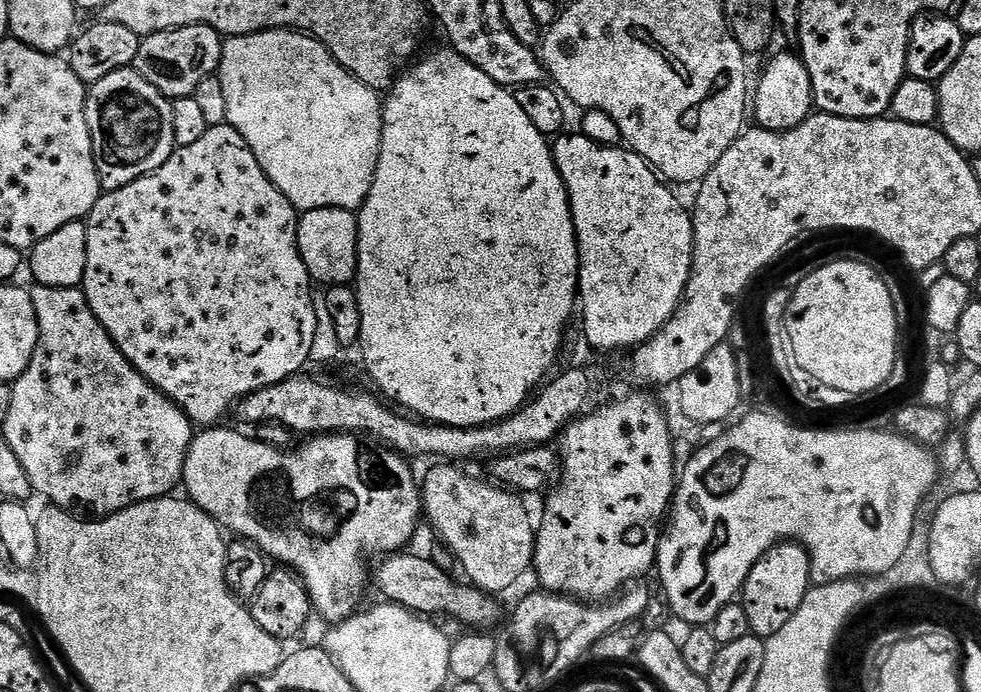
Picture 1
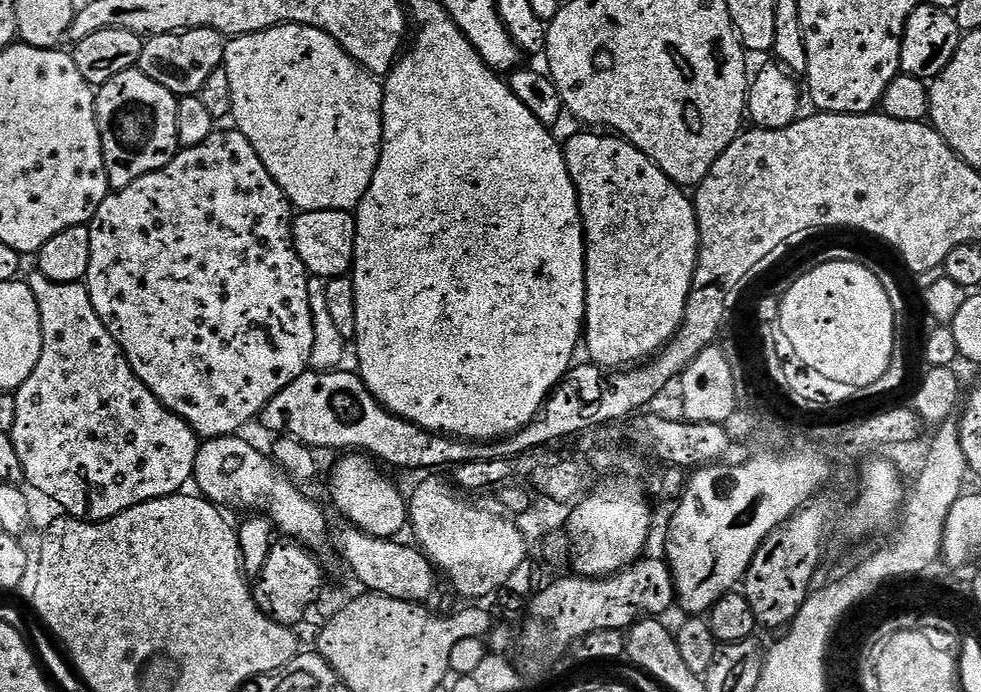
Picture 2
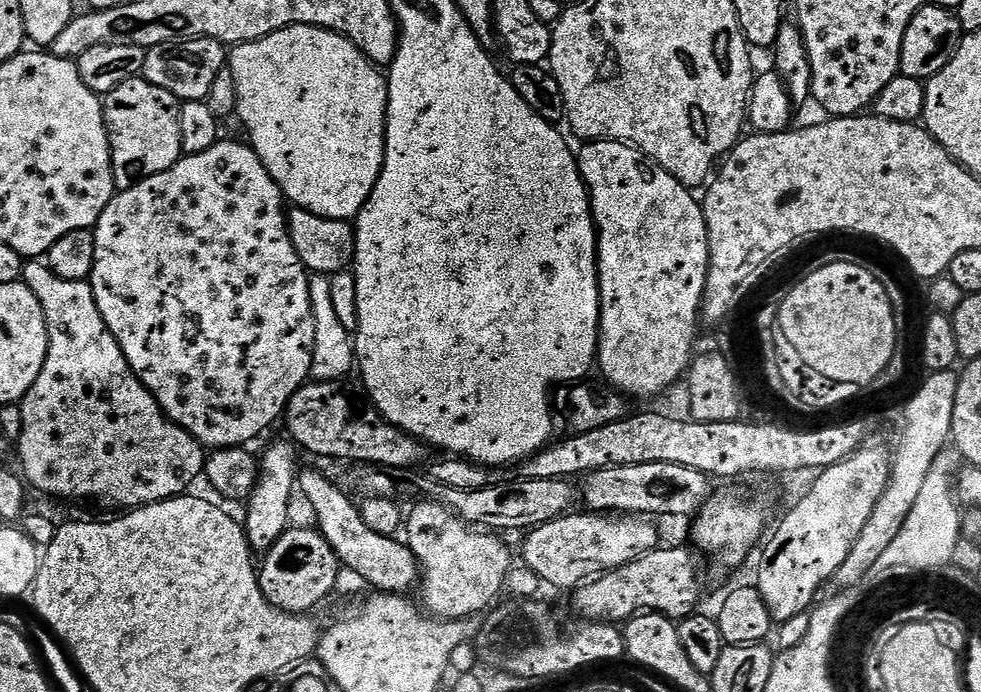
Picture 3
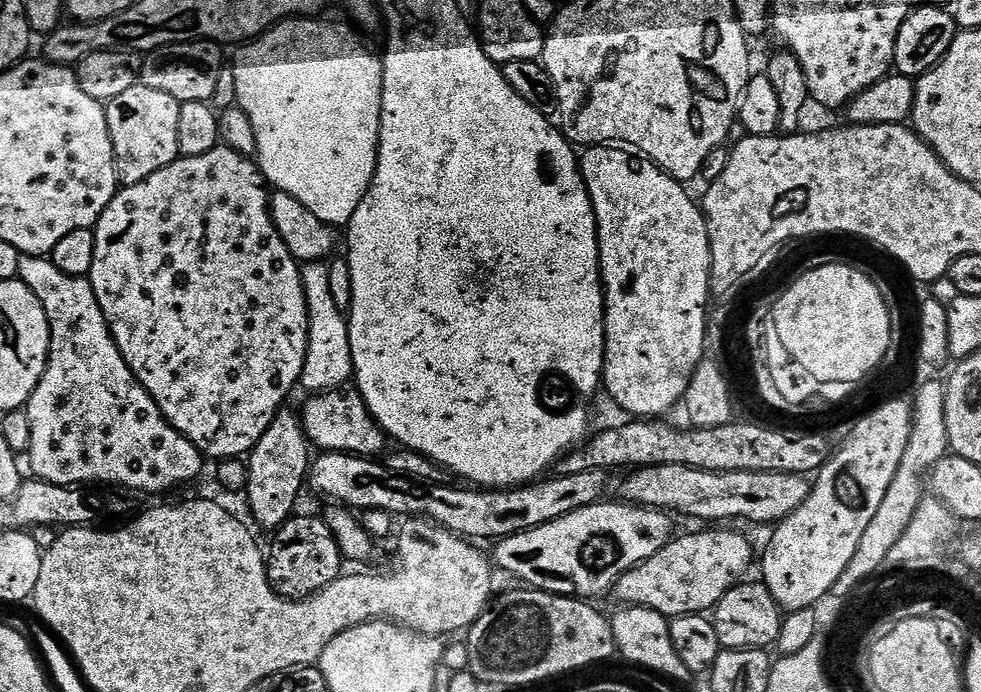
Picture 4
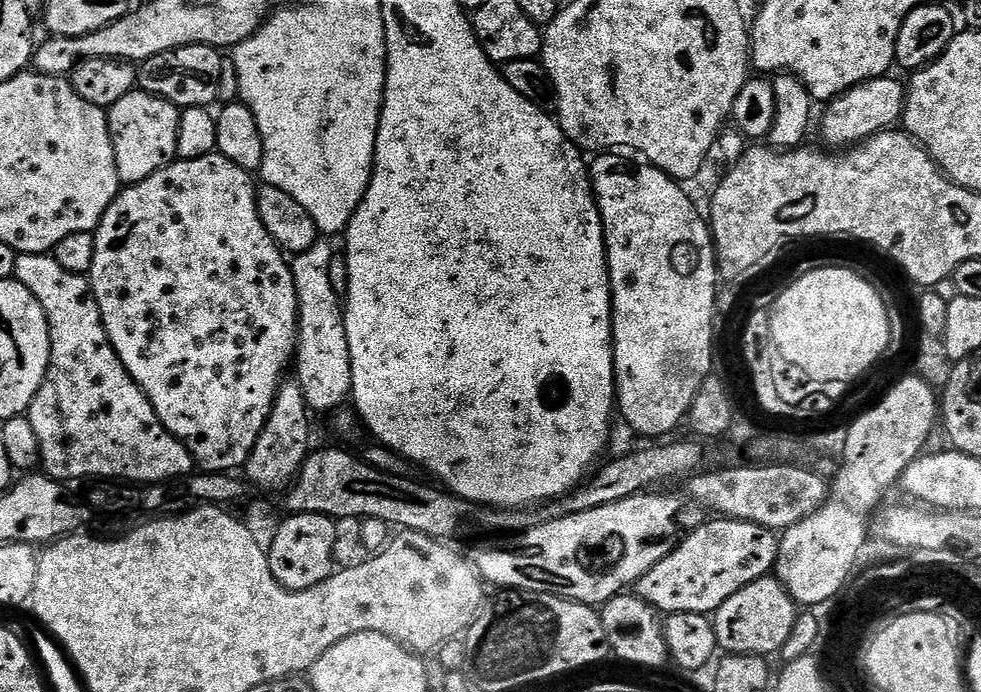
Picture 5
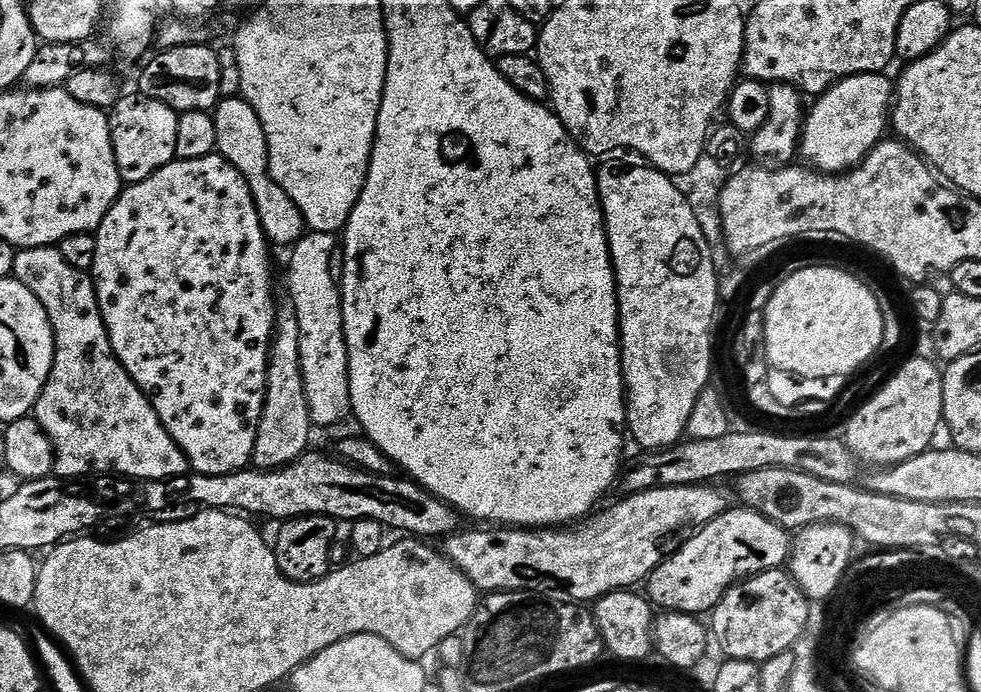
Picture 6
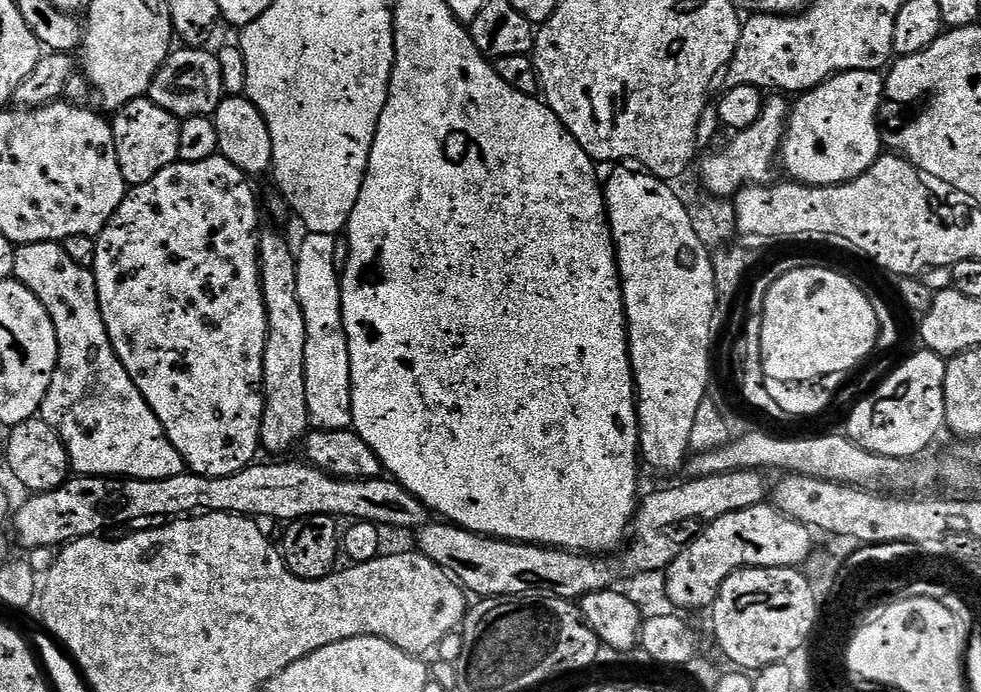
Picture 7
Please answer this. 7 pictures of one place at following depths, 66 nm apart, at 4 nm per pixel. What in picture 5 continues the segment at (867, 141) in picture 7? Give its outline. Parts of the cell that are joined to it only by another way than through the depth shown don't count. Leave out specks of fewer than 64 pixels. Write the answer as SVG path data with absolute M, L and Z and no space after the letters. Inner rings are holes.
M891 75L882 76L879 80L871 80L865 84L854 86L848 92L843 92L827 105L824 121L820 124L820 136L829 144L832 150L847 150L861 144L876 135L893 127L892 124L904 115L904 97L906 88L903 83L892 80Z

